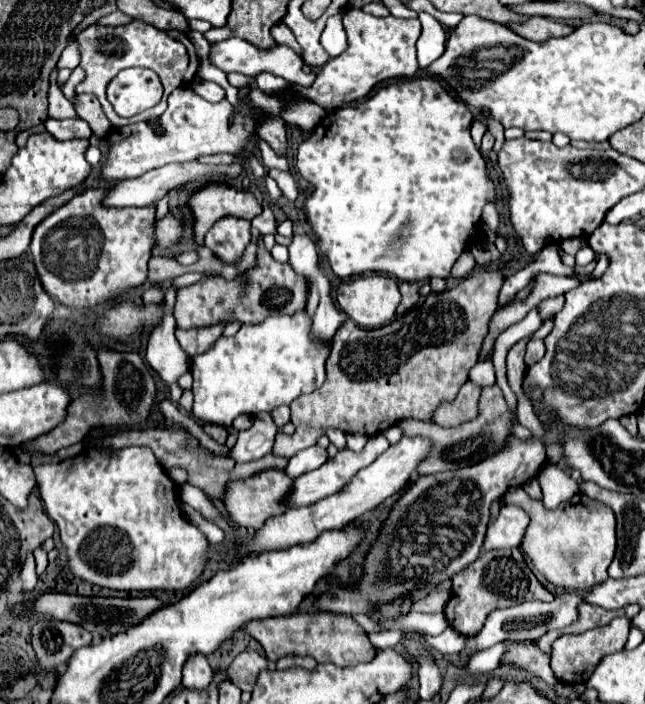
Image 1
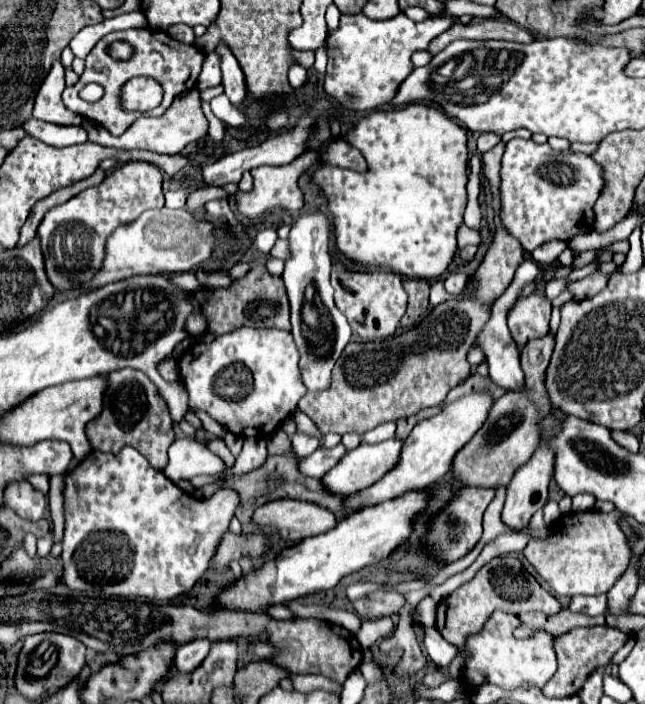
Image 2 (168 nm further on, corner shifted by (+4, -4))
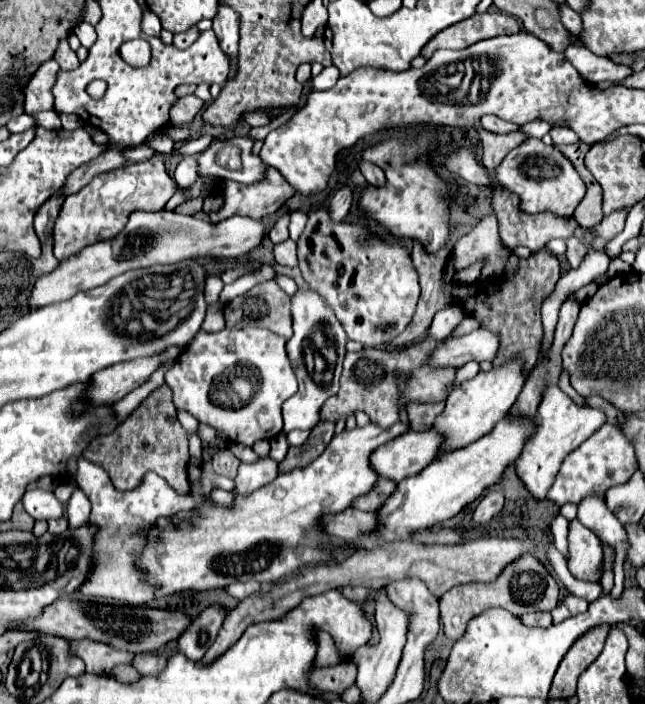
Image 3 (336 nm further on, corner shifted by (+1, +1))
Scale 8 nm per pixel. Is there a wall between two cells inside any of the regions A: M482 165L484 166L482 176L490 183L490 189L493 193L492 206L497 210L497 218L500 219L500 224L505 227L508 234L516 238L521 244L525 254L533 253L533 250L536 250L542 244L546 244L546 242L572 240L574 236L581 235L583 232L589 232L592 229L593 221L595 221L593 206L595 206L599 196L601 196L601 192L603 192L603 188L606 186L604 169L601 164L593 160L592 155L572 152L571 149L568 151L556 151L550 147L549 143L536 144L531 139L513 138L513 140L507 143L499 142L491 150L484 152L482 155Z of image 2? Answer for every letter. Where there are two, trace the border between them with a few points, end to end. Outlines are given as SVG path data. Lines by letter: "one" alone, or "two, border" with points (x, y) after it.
A: two, border (506, 143), (500, 160), (499, 205), (497, 209)

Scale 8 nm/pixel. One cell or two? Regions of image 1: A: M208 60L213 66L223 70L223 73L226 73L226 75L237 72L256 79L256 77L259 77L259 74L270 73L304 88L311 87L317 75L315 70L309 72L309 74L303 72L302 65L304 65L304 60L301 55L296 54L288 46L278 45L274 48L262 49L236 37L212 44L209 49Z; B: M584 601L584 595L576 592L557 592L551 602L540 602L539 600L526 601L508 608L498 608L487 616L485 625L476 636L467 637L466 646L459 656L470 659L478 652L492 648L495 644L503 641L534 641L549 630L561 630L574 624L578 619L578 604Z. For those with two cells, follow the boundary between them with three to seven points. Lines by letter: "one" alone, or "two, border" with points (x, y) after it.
A: one
B: one

